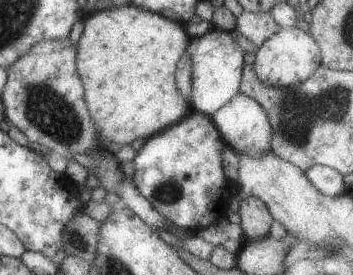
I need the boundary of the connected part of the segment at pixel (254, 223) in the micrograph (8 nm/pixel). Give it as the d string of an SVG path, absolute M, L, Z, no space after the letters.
M257 197L240 199L238 213L240 214L239 225L247 238L257 240L269 234L269 226L273 222L273 217L269 214L265 204Z

